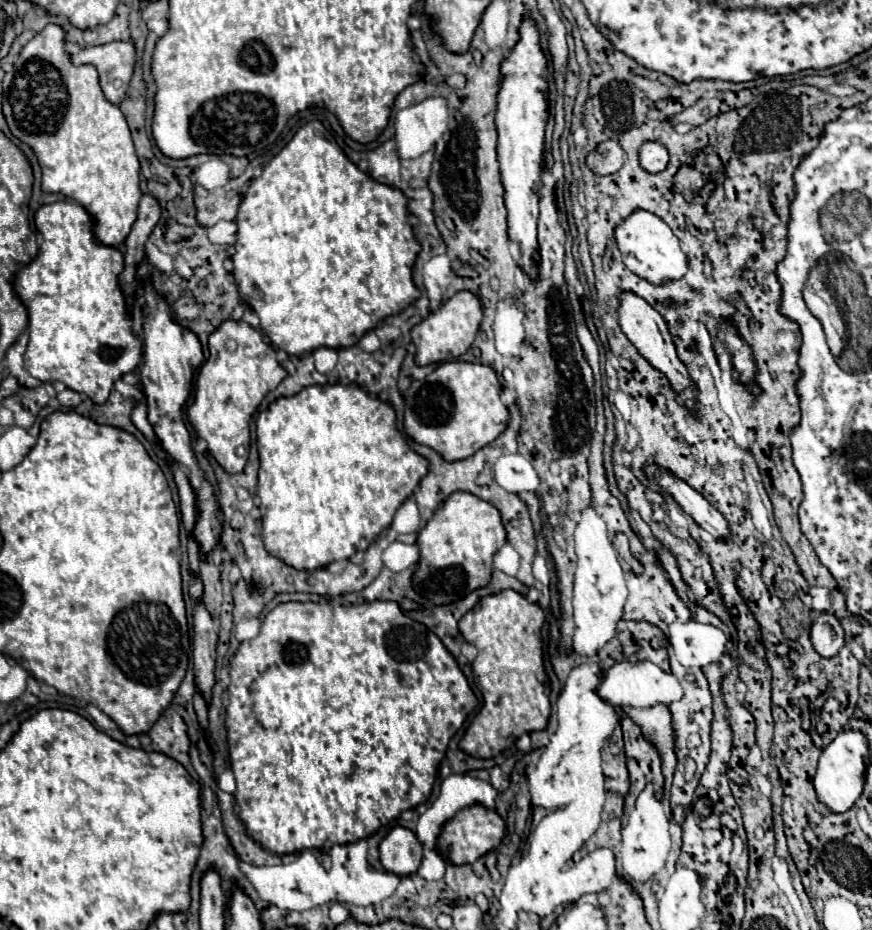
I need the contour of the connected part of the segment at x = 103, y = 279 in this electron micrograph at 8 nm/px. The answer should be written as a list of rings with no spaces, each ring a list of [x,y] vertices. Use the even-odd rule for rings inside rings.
[[[63,200],[63,202],[53,202],[53,204],[45,204],[41,206],[37,212],[35,212],[35,228],[37,232],[41,234],[41,246],[39,246],[39,256],[27,264],[21,272],[17,272],[15,276],[15,282],[13,282],[13,290],[15,294],[19,296],[19,300],[25,304],[27,308],[27,314],[29,314],[29,342],[27,342],[27,350],[25,350],[25,368],[31,376],[39,378],[39,380],[51,380],[51,382],[63,382],[67,388],[75,390],[75,392],[83,392],[87,394],[95,404],[103,404],[113,388],[113,384],[123,378],[123,374],[127,372],[133,372],[137,366],[139,366],[139,360],[141,360],[141,342],[133,336],[131,332],[131,322],[129,322],[129,310],[127,310],[127,304],[125,304],[125,296],[123,296],[123,290],[119,286],[119,274],[123,272],[123,252],[119,248],[111,248],[111,246],[101,246],[95,236],[93,236],[93,220],[91,216],[87,214],[87,210],[77,204],[77,202],[69,202],[69,200]]]

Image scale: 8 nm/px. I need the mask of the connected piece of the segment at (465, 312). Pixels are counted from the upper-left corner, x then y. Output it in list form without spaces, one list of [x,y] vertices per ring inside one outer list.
[[[467,290],[457,292],[437,312],[429,314],[423,322],[419,322],[411,330],[411,338],[417,348],[415,364],[427,366],[427,364],[435,364],[435,362],[449,362],[449,360],[455,360],[457,356],[465,354],[479,332],[481,320],[483,320],[483,310],[481,310],[479,298]]]

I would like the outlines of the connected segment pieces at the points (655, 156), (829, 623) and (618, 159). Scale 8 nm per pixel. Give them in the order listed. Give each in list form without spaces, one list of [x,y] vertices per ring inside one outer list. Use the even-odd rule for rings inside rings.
[[[645,142],[639,148],[639,162],[647,172],[661,172],[667,168],[669,152],[659,142]]]
[[[821,614],[811,626],[811,644],[823,658],[831,658],[845,644],[845,634],[839,620],[831,614]]]
[[[607,140],[607,142],[601,142],[593,152],[587,154],[585,158],[585,164],[589,166],[589,170],[593,170],[595,174],[613,174],[617,172],[625,162],[625,152],[623,148],[613,142],[613,140]]]

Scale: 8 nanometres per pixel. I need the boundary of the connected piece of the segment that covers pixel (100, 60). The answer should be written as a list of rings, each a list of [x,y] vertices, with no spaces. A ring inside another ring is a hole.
[[[109,42],[103,46],[89,46],[83,48],[79,54],[71,56],[71,62],[77,66],[95,66],[105,98],[113,104],[119,104],[127,96],[127,86],[133,76],[135,46],[131,42]]]

